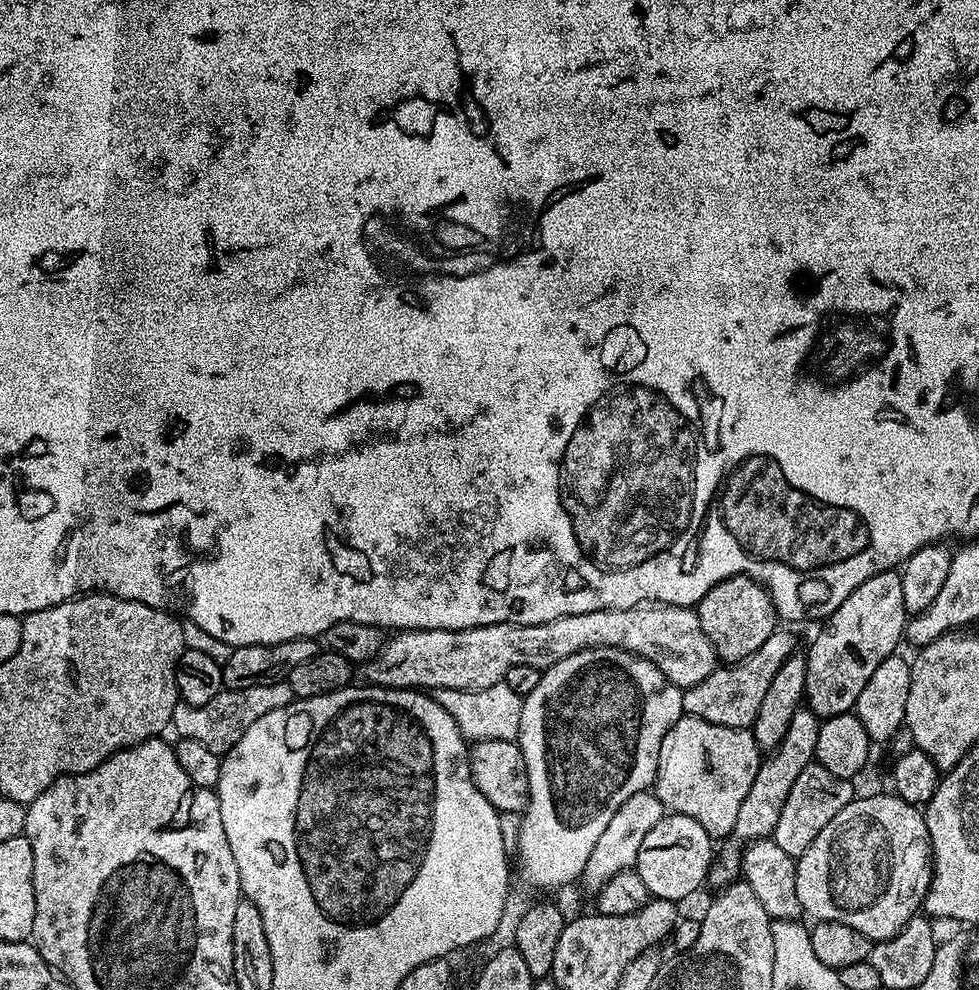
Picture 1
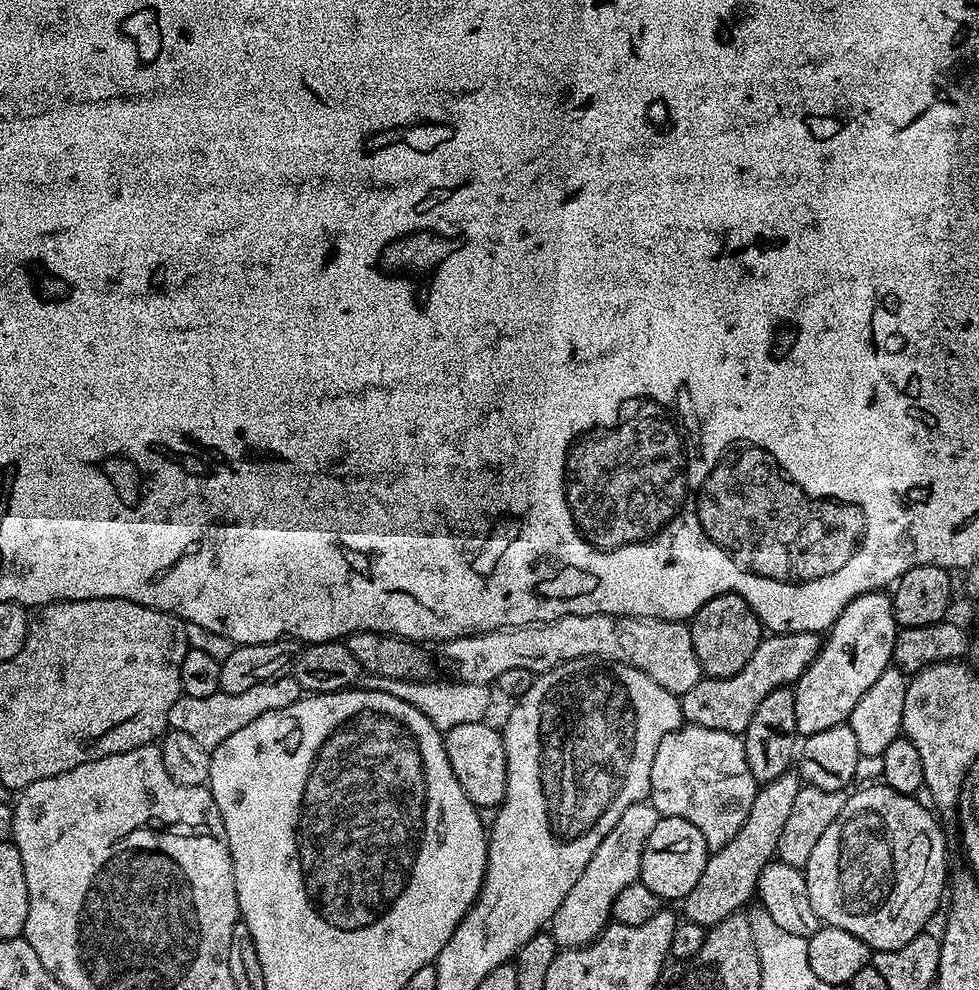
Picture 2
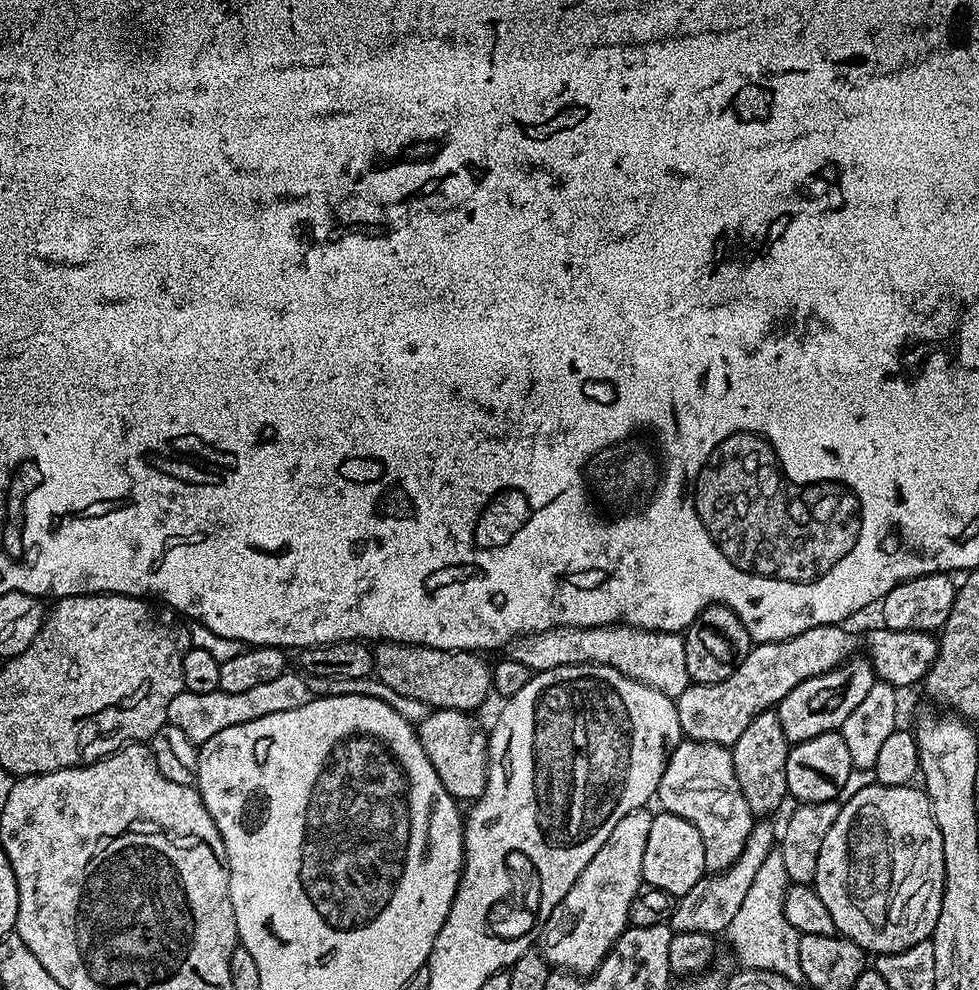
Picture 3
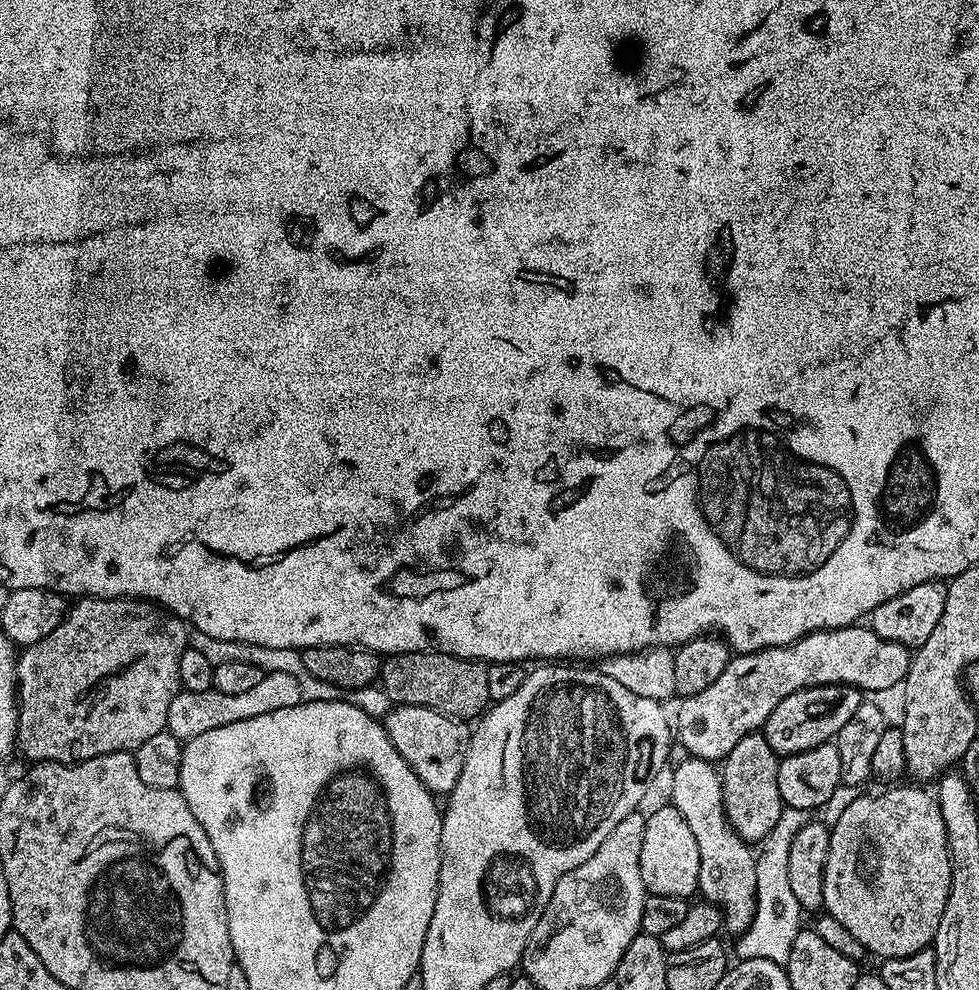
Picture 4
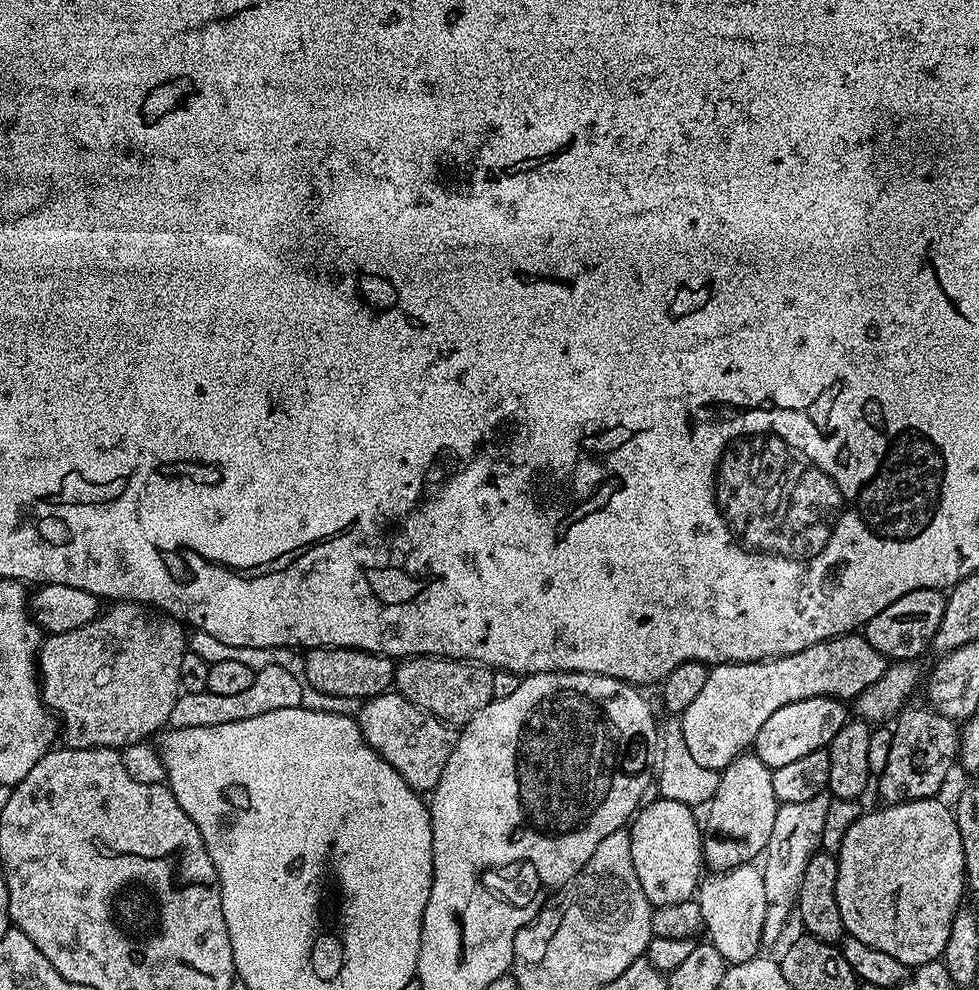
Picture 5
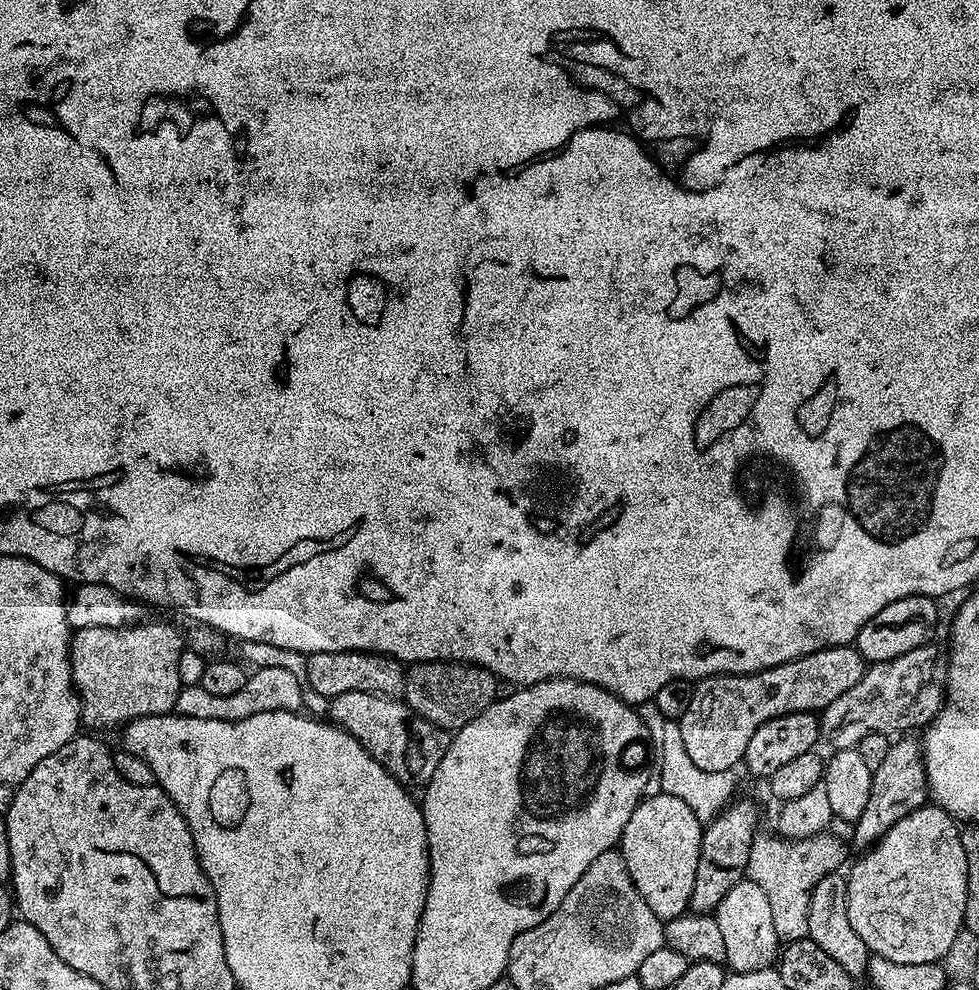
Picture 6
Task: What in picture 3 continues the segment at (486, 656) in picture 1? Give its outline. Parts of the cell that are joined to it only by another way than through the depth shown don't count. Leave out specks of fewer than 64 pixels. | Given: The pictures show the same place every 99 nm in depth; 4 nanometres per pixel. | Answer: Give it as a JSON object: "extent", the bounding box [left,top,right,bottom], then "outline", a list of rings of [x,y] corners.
{"extent":[510,624,690,698],"outline":[[[608,624],[605,628],[551,628],[519,637],[510,651],[511,659],[522,662],[522,666],[532,669],[533,673],[562,666],[601,664],[673,698],[682,695],[690,683],[686,670],[686,646],[679,632],[655,632],[632,628],[629,624]]]}

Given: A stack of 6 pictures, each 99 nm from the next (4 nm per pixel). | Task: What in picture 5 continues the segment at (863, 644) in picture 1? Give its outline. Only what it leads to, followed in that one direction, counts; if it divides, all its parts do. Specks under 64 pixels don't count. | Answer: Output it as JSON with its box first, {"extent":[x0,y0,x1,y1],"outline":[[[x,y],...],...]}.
{"extent":[754,696,850,769],"outline":[[[832,696],[806,698],[802,702],[790,702],[790,706],[782,706],[782,710],[770,714],[762,730],[758,730],[754,755],[762,758],[768,768],[774,769],[795,762],[806,754],[814,754],[814,750],[819,748],[827,749],[834,736],[850,720],[850,712],[848,714],[844,708],[847,707]]]}

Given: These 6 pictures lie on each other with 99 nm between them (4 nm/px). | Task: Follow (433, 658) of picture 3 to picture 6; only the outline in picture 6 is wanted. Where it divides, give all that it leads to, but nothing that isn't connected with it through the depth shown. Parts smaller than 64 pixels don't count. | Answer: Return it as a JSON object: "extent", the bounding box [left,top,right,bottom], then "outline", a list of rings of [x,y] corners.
{"extent":[404,660,498,730],"outline":[[[421,660],[413,663],[404,673],[405,704],[428,720],[435,728],[455,730],[466,726],[478,714],[490,707],[496,699],[498,680],[486,668],[471,662],[453,662],[450,660]]]}

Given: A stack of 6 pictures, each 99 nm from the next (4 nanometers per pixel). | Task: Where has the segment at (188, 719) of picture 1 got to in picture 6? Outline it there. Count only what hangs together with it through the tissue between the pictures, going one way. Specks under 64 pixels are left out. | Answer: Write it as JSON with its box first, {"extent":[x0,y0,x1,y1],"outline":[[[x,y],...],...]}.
{"extent":[174,667,304,722],"outline":[[[257,667],[249,675],[246,686],[242,686],[242,690],[237,690],[235,694],[215,695],[202,690],[200,686],[181,687],[174,712],[175,715],[186,718],[206,718],[222,722],[238,722],[242,718],[254,718],[254,714],[267,712],[300,712],[304,707],[304,688],[287,670]]]}

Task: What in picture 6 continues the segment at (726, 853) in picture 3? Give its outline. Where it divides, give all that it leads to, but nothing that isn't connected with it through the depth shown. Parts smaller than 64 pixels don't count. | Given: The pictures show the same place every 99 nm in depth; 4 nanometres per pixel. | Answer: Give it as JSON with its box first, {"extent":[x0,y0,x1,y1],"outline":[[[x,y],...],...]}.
{"extent":[714,879,778,974],"outline":[[[743,879],[739,885],[722,898],[716,907],[714,919],[722,938],[726,941],[726,962],[738,974],[757,974],[778,956],[778,939],[774,932],[774,923],[770,914],[769,899],[762,887],[750,879]]]}

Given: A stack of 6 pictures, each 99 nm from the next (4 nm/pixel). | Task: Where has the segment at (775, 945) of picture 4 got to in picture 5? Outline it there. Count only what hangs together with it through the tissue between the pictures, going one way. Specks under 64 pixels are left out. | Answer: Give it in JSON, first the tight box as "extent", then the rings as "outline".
{"extent":[761,791,832,945],"outline":[[[823,791],[814,798],[809,798],[807,802],[780,804],[776,809],[774,830],[770,830],[770,842],[764,848],[762,857],[762,871],[766,882],[766,922],[762,922],[761,945],[778,943],[788,919],[791,916],[793,919],[803,870],[813,853],[821,847],[823,826],[832,800],[832,796]]]}

